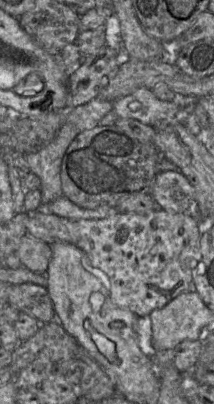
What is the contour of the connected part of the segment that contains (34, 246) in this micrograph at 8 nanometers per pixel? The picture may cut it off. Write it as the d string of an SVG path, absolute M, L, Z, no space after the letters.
M29 233L21 239L17 250L17 256L23 267L38 274L46 274L52 255L49 244L32 237Z

